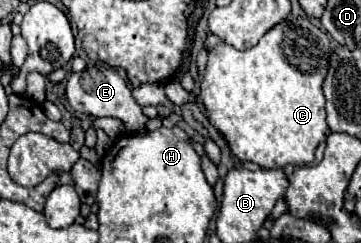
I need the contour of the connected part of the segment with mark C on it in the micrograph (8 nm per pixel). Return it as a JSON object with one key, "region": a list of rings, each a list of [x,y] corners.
{"region":[[[289,16],[285,22],[273,26],[261,40],[257,46],[253,46],[251,50],[245,50],[245,52],[239,52],[235,50],[233,46],[221,42],[217,44],[211,52],[209,52],[209,60],[207,60],[207,68],[205,68],[205,74],[201,78],[201,102],[205,106],[205,112],[207,112],[207,118],[209,122],[225,136],[231,152],[241,160],[241,162],[255,162],[259,164],[261,168],[283,168],[287,164],[295,164],[295,166],[303,166],[303,164],[311,164],[315,160],[315,150],[317,146],[327,138],[327,122],[325,122],[325,96],[323,96],[323,80],[327,76],[327,68],[329,68],[329,36],[327,32],[323,32],[321,28],[317,28],[311,20],[303,18],[303,16]]]}

